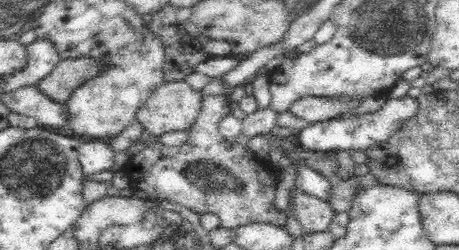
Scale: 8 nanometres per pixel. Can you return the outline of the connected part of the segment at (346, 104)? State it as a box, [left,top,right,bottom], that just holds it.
[288,97,359,124]

